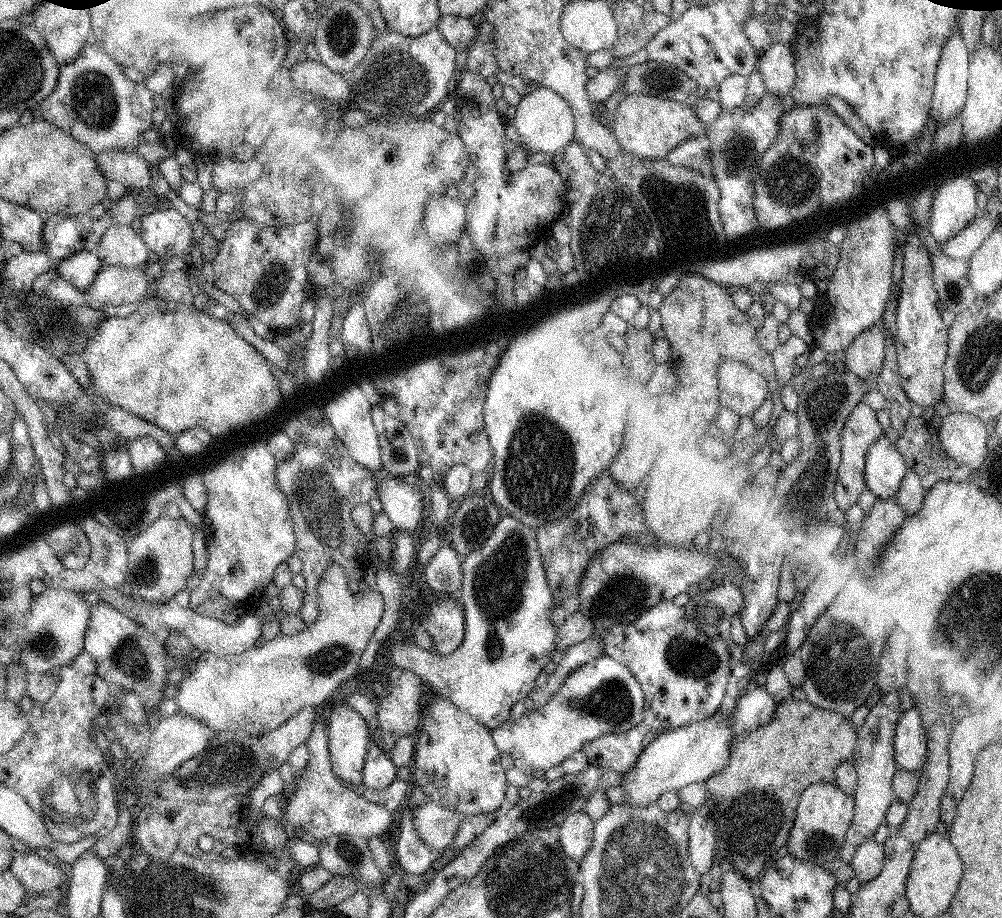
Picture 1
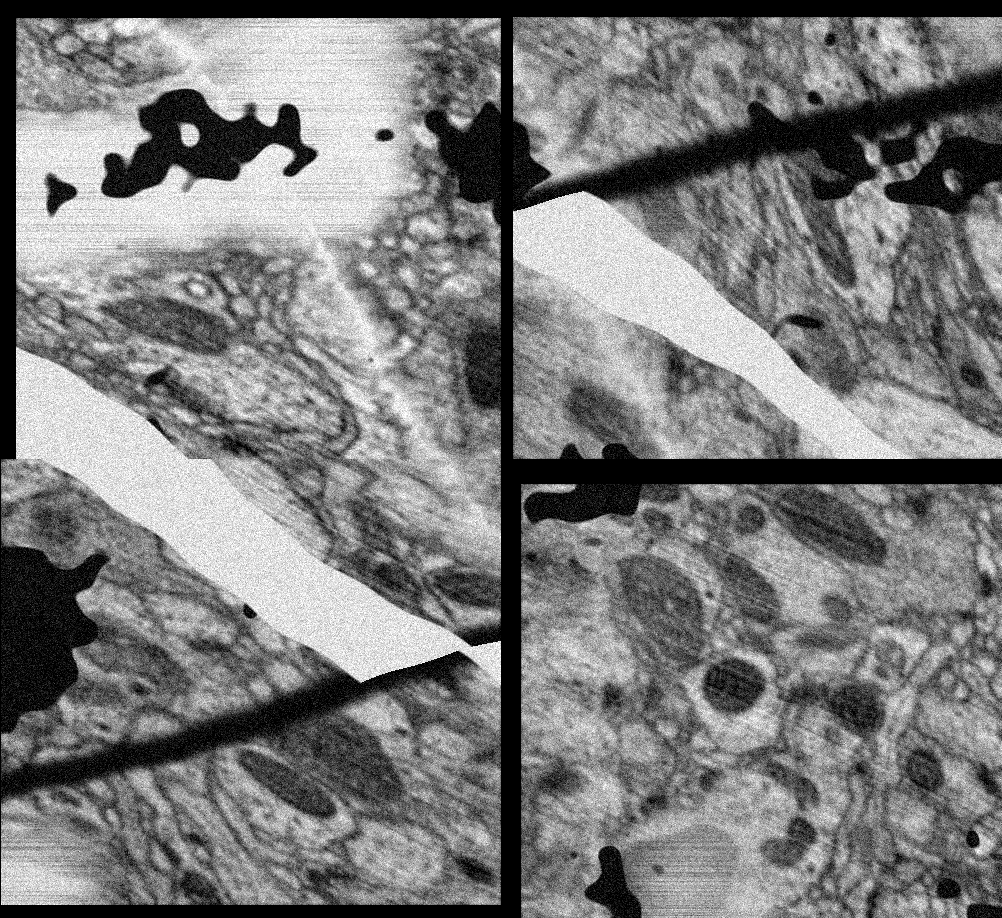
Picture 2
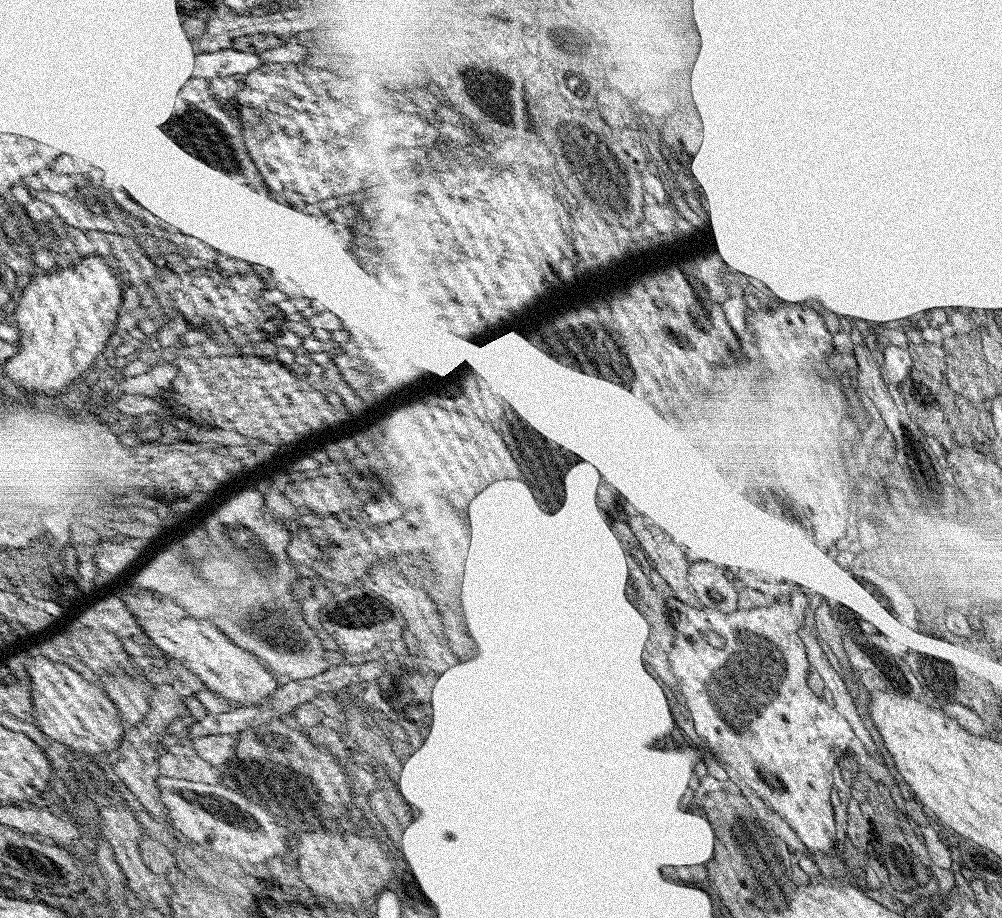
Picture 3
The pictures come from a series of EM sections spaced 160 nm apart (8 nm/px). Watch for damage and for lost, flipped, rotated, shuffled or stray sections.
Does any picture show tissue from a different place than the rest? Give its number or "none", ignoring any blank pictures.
1

